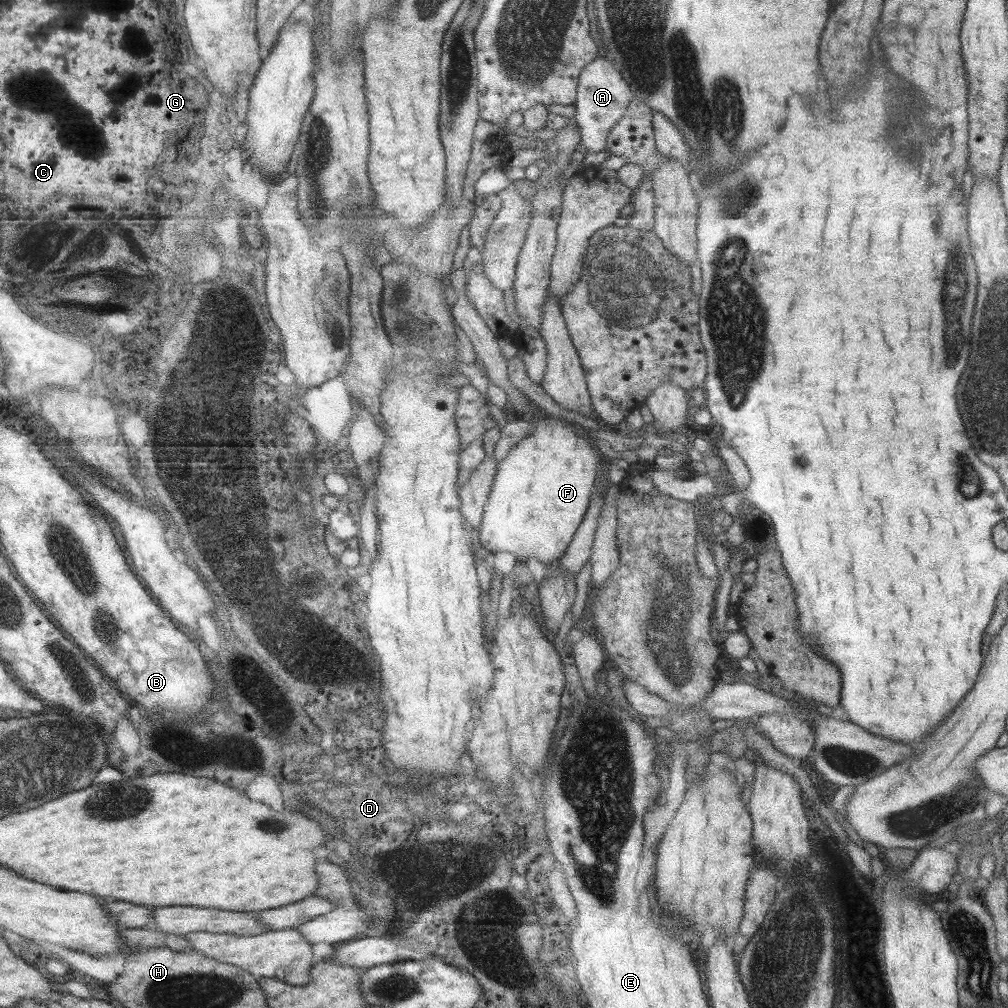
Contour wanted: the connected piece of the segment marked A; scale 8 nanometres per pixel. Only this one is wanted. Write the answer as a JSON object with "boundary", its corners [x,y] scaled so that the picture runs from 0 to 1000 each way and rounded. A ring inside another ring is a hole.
{"boundary":[[[597,56],[589,58],[574,72],[572,98],[568,103],[571,107],[569,118],[575,128],[575,142],[582,152],[600,150],[600,138],[604,128],[616,117],[628,97],[624,84],[617,78],[607,60],[602,62]]]}

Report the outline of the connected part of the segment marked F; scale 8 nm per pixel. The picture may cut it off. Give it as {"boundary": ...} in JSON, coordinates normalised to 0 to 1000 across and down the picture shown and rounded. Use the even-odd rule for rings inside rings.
{"boundary":[[[534,406],[527,418],[532,421],[527,433],[515,438],[495,460],[480,517],[475,524],[475,533],[479,547],[508,548],[517,558],[523,558],[531,552],[544,562],[561,548],[585,502],[586,485],[592,468],[590,458],[596,457],[596,453],[592,446],[588,448],[584,442],[586,435],[572,432],[575,426],[572,421],[561,419]]]}

